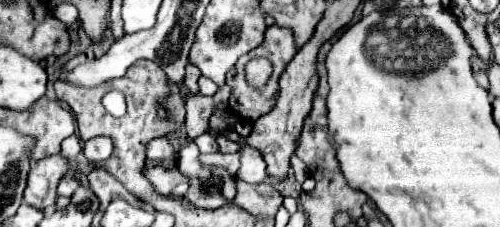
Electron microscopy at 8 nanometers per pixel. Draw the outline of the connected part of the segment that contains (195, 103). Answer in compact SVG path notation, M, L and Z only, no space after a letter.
M181 81L179 88L185 93L185 128L190 139L196 139L198 135L206 133L211 115L217 109L228 109L228 99L232 93L230 85L220 87L213 96L204 97L204 95L191 95L188 88Z

